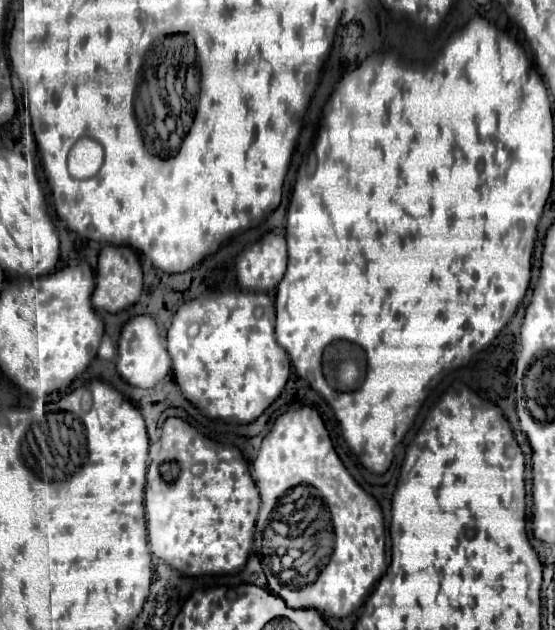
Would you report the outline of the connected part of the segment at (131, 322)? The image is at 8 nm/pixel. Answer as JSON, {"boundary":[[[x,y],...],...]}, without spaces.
{"boundary":[[[142,313],[126,321],[118,341],[116,369],[122,375],[122,379],[126,379],[130,385],[136,385],[136,387],[154,387],[158,381],[162,381],[166,375],[172,373],[172,359],[160,335],[158,323],[150,313]]]}

